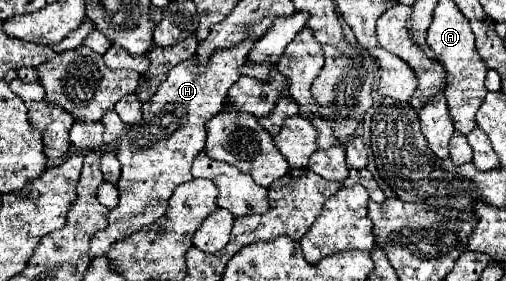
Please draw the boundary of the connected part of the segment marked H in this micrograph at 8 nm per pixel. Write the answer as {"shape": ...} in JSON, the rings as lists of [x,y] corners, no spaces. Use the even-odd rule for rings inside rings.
{"shape":[[[245,40],[241,44],[235,44],[233,48],[213,52],[213,56],[209,56],[209,64],[197,64],[195,58],[189,58],[173,66],[167,74],[167,80],[159,84],[153,98],[143,104],[141,124],[127,126],[123,138],[119,140],[119,204],[109,210],[107,228],[93,234],[89,246],[91,260],[97,256],[105,256],[111,244],[159,220],[169,208],[173,190],[193,178],[191,162],[205,148],[205,122],[223,110],[227,90],[239,78],[237,70],[241,64],[245,64],[245,58],[251,52],[253,44],[253,40]]]}

